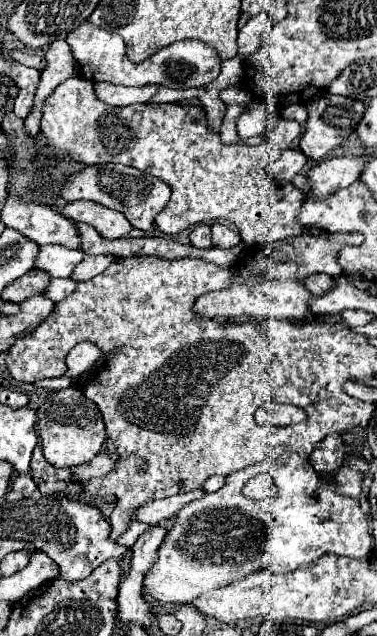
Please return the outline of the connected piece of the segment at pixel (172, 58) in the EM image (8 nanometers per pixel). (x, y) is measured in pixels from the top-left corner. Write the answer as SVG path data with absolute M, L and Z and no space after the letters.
M87 21L79 25L79 29L71 31L67 35L67 43L71 45L73 57L77 63L85 69L85 75L93 81L107 81L113 85L125 85L125 87L143 87L151 83L159 83L171 89L191 89L191 87L203 87L217 79L221 71L221 59L215 53L213 47L199 43L199 41L179 41L169 47L163 47L153 57L145 59L143 63L135 65L125 55L125 43L119 35L111 31L97 29L95 25L89 25Z

